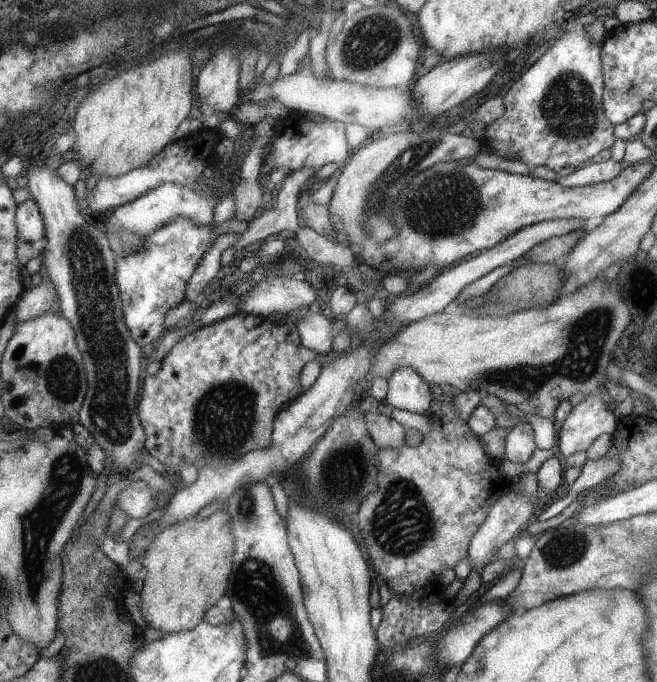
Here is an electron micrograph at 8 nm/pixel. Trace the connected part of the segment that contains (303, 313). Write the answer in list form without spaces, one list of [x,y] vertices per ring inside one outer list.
[[[303,307],[296,312],[299,321],[295,324],[302,336],[303,345],[317,352],[317,356],[328,356],[335,353],[333,340],[339,330],[325,312],[313,313],[308,307]]]

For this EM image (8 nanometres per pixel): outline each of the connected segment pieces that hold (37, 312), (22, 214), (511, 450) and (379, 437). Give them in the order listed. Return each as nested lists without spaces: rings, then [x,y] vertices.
[[[43,276],[37,288],[29,288],[20,297],[19,304],[16,305],[16,324],[41,317],[50,310],[55,298],[57,298],[57,294],[52,281]]]
[[[32,199],[18,204],[16,224],[20,238],[23,238],[24,242],[36,244],[36,242],[45,238],[45,220],[43,219],[42,211],[39,210]]]
[[[521,422],[512,427],[512,431],[505,436],[504,446],[504,459],[517,464],[526,463],[537,448],[532,425],[529,422]]]
[[[387,409],[367,413],[366,423],[371,437],[380,449],[396,449],[405,444],[406,428],[395,421]]]

